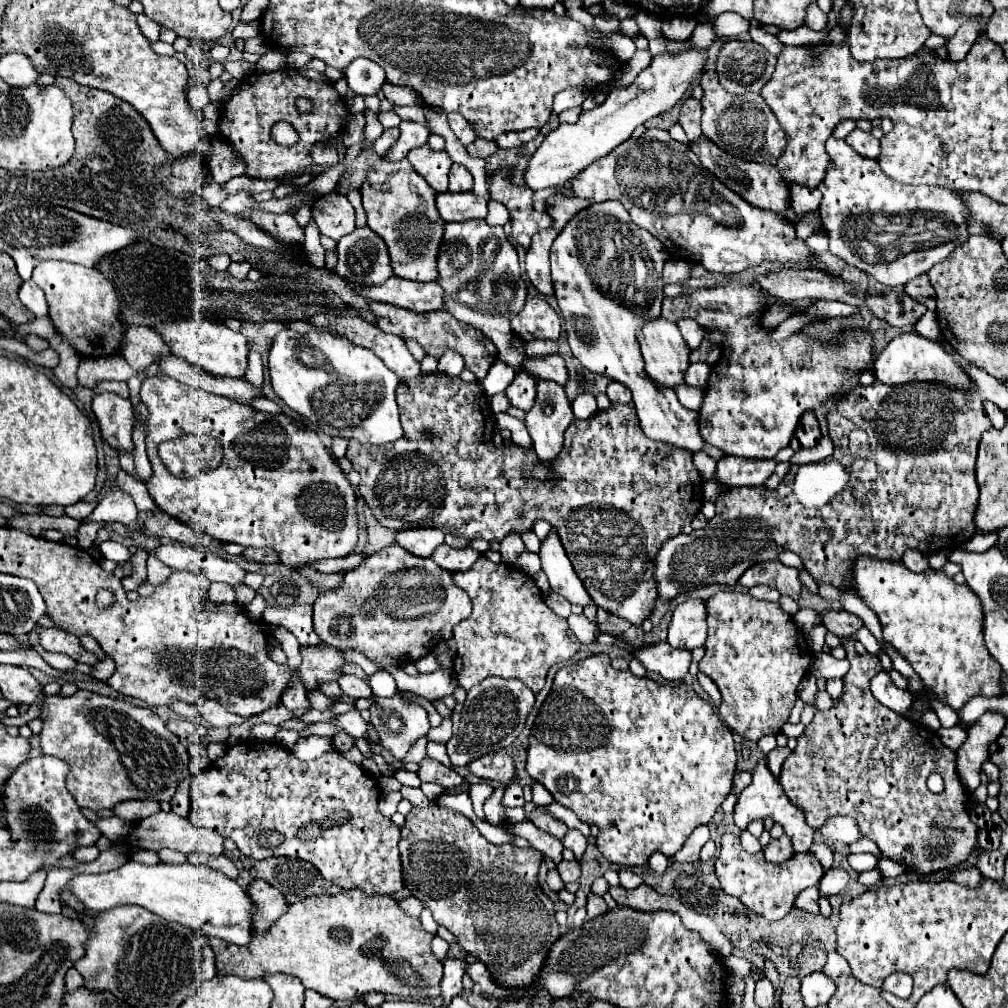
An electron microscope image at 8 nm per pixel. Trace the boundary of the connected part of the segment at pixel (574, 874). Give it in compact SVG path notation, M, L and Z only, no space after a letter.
M561 861L557 863L557 871L565 883L573 883L573 881L579 881L581 865L577 861Z

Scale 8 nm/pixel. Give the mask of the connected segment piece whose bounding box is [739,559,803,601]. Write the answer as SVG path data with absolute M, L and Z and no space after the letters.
M761 561L759 565L753 565L743 573L739 579L739 585L743 587L755 587L755 585L769 585L775 587L781 595L789 595L791 599L799 599L801 595L801 581L799 571L795 567L787 567L781 561Z

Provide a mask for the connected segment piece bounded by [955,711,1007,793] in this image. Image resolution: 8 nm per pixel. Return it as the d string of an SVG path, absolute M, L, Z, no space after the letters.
M983 713L967 729L965 743L955 751L959 781L963 781L967 793L973 793L981 785L981 765L989 759L989 745L997 741L1005 721L1001 713Z

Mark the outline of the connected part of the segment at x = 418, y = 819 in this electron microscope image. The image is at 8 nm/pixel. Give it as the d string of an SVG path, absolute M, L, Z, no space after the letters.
M413 807L411 813L407 815L407 821L401 829L401 841L399 841L399 851L401 851L401 861L403 861L403 879L405 879L405 887L411 889L413 897L421 899L423 905L427 905L431 911L433 911L433 917L439 925L447 927L459 941L459 945L463 945L465 951L469 951L471 955L475 955L479 961L483 961L485 965L489 967L503 967L503 965L511 965L513 967L513 979L517 979L517 987L525 985L529 987L533 983L533 979L537 977L539 969L543 967L543 961L547 957L547 951L551 949L551 945L561 937L561 929L555 921L555 909L553 909L553 903L551 899L541 891L539 883L537 883L537 871L539 871L539 865L541 865L541 853L533 847L529 849L521 849L521 847L515 847L515 845L493 845L489 841L485 841L485 837L477 831L477 827L465 817L465 815L459 815L455 811L449 811L449 809L441 809L441 807L429 807L429 809L419 809L419 807Z

